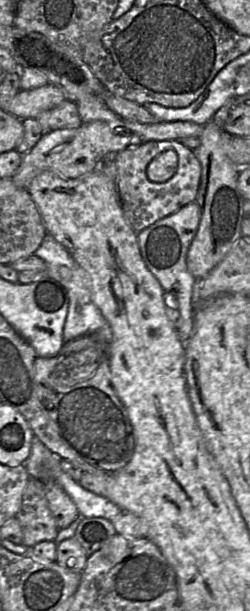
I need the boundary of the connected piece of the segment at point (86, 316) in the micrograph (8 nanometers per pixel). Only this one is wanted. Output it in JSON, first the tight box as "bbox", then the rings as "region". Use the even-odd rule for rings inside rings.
{"bbox":[34,233,112,343],"region":[[[47,233],[34,255],[45,261],[46,269],[44,274],[59,282],[67,290],[69,308],[63,329],[64,343],[83,336],[102,337],[105,343],[110,343],[112,338],[111,331],[106,325],[98,308],[91,300],[87,277],[68,250],[56,241],[52,235]]]}

